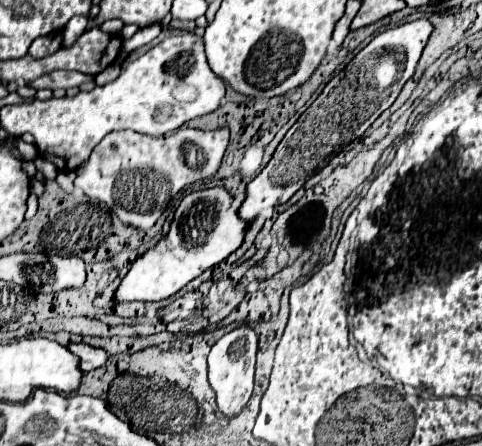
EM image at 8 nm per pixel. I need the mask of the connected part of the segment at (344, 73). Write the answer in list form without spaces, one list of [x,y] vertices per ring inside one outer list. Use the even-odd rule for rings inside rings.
[[[420,18],[420,20],[414,20],[414,22],[406,22],[402,26],[396,26],[396,28],[390,28],[386,32],[380,32],[368,46],[364,46],[322,90],[322,94],[310,104],[310,108],[296,120],[296,124],[286,132],[284,140],[280,142],[280,146],[276,148],[274,152],[274,158],[268,162],[268,166],[248,184],[248,194],[246,194],[246,200],[240,208],[240,218],[244,218],[246,222],[252,222],[262,210],[270,208],[270,206],[278,206],[278,204],[284,204],[288,202],[288,198],[294,196],[294,192],[298,188],[304,186],[304,182],[314,176],[320,168],[324,168],[346,144],[350,144],[354,138],[360,138],[368,128],[370,124],[386,110],[392,106],[392,102],[398,98],[402,86],[414,76],[414,70],[416,70],[416,64],[420,60],[420,54],[432,34],[432,24],[428,22],[428,18]],[[402,48],[406,52],[406,62],[386,62],[386,56],[388,52],[384,50],[398,50]]]

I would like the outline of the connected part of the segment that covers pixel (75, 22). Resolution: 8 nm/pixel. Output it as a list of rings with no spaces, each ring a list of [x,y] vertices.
[[[74,16],[74,18],[66,24],[66,28],[64,28],[64,42],[62,42],[62,46],[72,44],[72,40],[76,40],[76,38],[84,32],[86,24],[88,24],[88,18],[86,18],[86,16]]]

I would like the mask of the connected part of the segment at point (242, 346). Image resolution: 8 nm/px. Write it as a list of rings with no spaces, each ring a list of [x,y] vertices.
[[[240,326],[228,334],[224,334],[208,354],[208,378],[210,386],[216,392],[218,408],[224,416],[236,416],[246,406],[252,396],[254,386],[254,364],[258,350],[258,334],[250,326]]]

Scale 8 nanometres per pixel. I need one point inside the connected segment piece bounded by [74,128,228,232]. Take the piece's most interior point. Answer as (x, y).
(123, 171)

